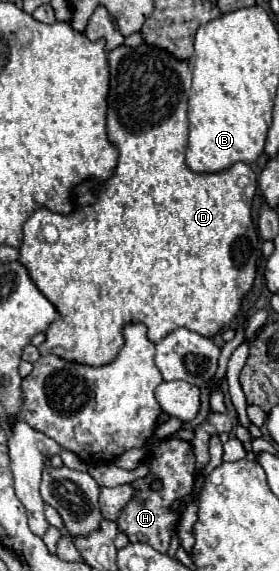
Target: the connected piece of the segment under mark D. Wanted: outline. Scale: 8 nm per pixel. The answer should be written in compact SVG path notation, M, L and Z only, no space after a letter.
M141 43L139 47L127 47L119 45L113 51L107 53L109 59L109 69L111 69L111 89L109 89L109 109L107 109L107 133L109 141L117 145L119 149L119 159L113 175L107 181L83 181L73 187L75 195L75 209L69 215L59 215L53 213L45 207L37 209L27 223L23 225L23 245L21 245L21 257L19 261L27 267L33 283L41 289L41 293L57 307L61 317L49 325L45 331L47 339L39 347L39 353L55 353L65 359L73 359L77 363L85 365L107 365L115 359L117 351L123 347L123 327L133 321L141 321L149 329L149 339L153 343L159 343L165 335L179 327L187 327L203 337L213 337L219 333L231 319L237 315L241 307L243 295L253 287L255 279L255 257L257 257L257 247L259 239L253 227L253 217L251 217L251 203L257 191L257 175L247 163L235 163L225 171L219 173L195 173L185 165L185 147L187 147L187 97L191 91L191 69L189 63L183 59L177 59L169 51Z

